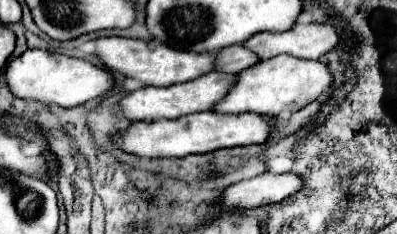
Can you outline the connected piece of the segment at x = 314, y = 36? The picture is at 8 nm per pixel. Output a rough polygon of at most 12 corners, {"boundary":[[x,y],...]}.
{"boundary":[[330,24],[260,32],[246,46],[268,60],[320,60],[340,44]]}

